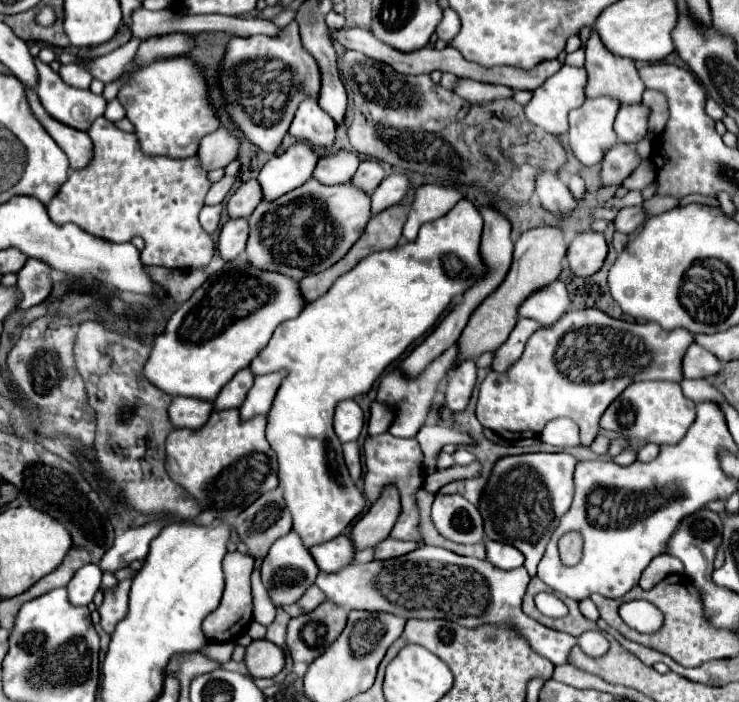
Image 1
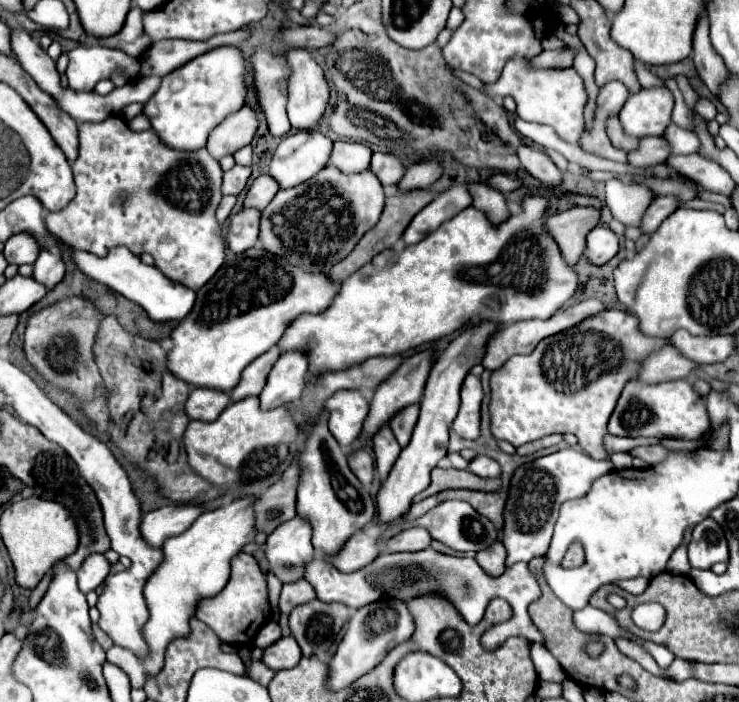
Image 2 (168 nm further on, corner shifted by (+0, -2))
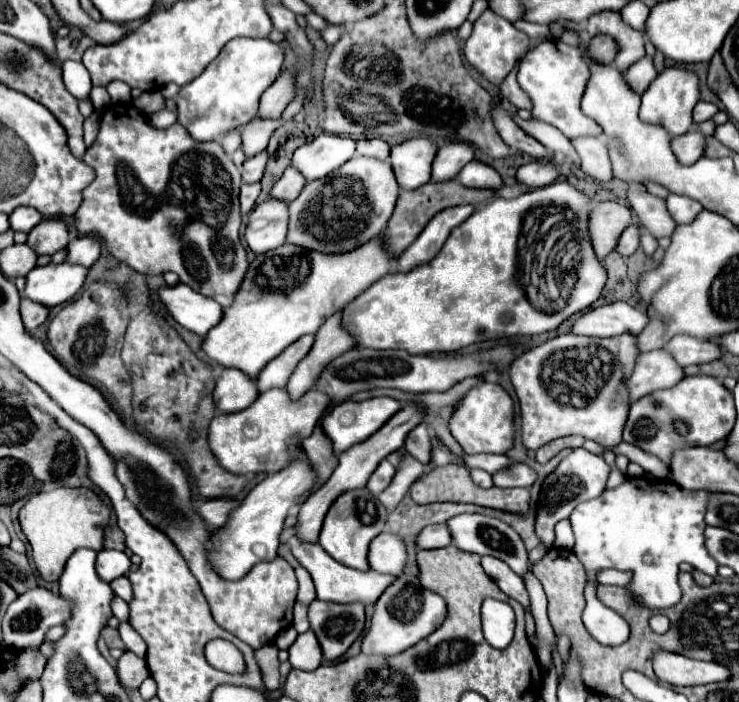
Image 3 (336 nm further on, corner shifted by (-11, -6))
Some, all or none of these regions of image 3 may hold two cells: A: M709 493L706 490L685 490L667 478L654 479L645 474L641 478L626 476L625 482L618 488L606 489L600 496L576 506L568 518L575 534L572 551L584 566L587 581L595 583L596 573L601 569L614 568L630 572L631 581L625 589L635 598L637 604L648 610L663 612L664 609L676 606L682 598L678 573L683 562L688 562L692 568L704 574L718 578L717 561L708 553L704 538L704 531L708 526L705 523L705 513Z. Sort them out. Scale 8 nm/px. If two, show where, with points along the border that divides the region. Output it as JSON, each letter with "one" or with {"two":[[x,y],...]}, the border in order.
{"A":"one"}

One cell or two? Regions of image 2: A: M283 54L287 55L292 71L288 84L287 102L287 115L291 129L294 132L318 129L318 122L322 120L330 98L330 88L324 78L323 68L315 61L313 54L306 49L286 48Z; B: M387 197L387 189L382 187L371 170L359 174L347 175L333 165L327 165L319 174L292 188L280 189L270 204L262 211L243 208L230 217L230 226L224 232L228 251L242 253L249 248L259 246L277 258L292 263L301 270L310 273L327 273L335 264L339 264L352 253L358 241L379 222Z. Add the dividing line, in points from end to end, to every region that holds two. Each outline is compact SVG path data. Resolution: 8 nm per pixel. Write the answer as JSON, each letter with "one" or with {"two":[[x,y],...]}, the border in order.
{"A":"one","B":{"two":[[261,211],[258,222],[257,245]]}}

